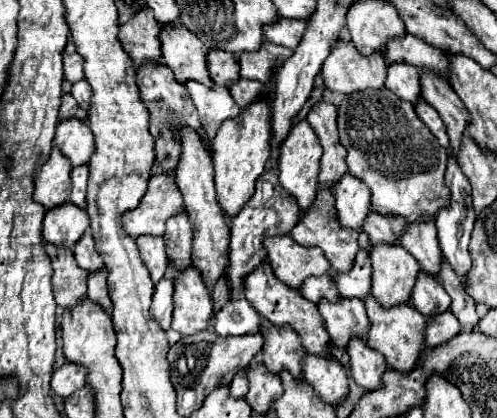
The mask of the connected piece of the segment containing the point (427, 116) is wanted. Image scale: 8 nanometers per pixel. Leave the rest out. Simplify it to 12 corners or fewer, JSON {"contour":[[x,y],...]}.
{"contour":[[422,99],[414,103],[420,121],[438,143],[450,147],[444,123]]}

